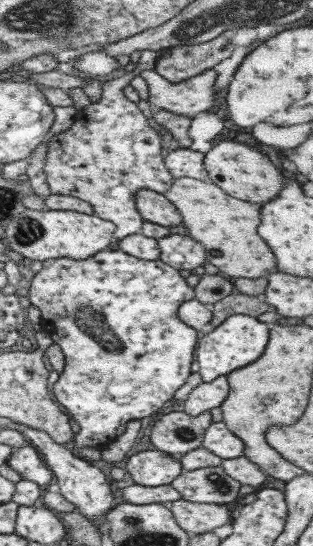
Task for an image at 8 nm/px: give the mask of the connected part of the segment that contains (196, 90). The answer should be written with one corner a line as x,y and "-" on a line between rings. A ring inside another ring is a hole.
212,68
202,70
200,74
178,83
166,81
153,69
142,70
138,75
147,84
147,101
153,109
168,110
172,114
180,114
180,117
192,119
196,114
208,111
216,101
214,96
216,72

